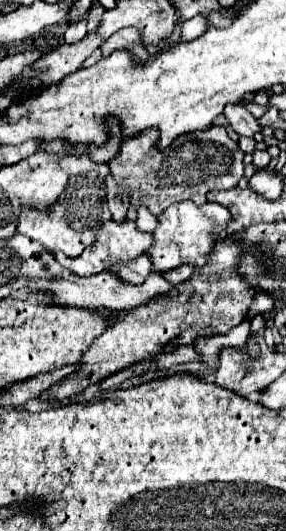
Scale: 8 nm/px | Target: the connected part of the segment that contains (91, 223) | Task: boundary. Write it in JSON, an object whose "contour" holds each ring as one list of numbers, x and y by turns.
{"contour":[[95,172,77,176,59,196,57,204,51,212,37,212,37,210,23,210,19,218,17,232,29,236,35,242,41,242,49,252,63,252,71,258,79,256,91,242,95,242,103,222,111,220,107,202,105,202,105,182,99,180]]}

